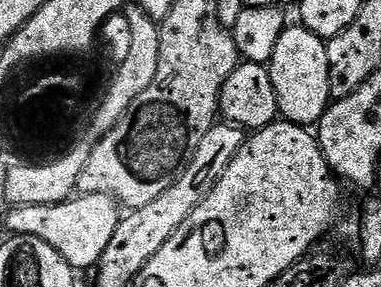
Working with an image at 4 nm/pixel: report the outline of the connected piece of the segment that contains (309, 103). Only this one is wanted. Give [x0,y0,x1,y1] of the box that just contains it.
[266,26,332,126]

